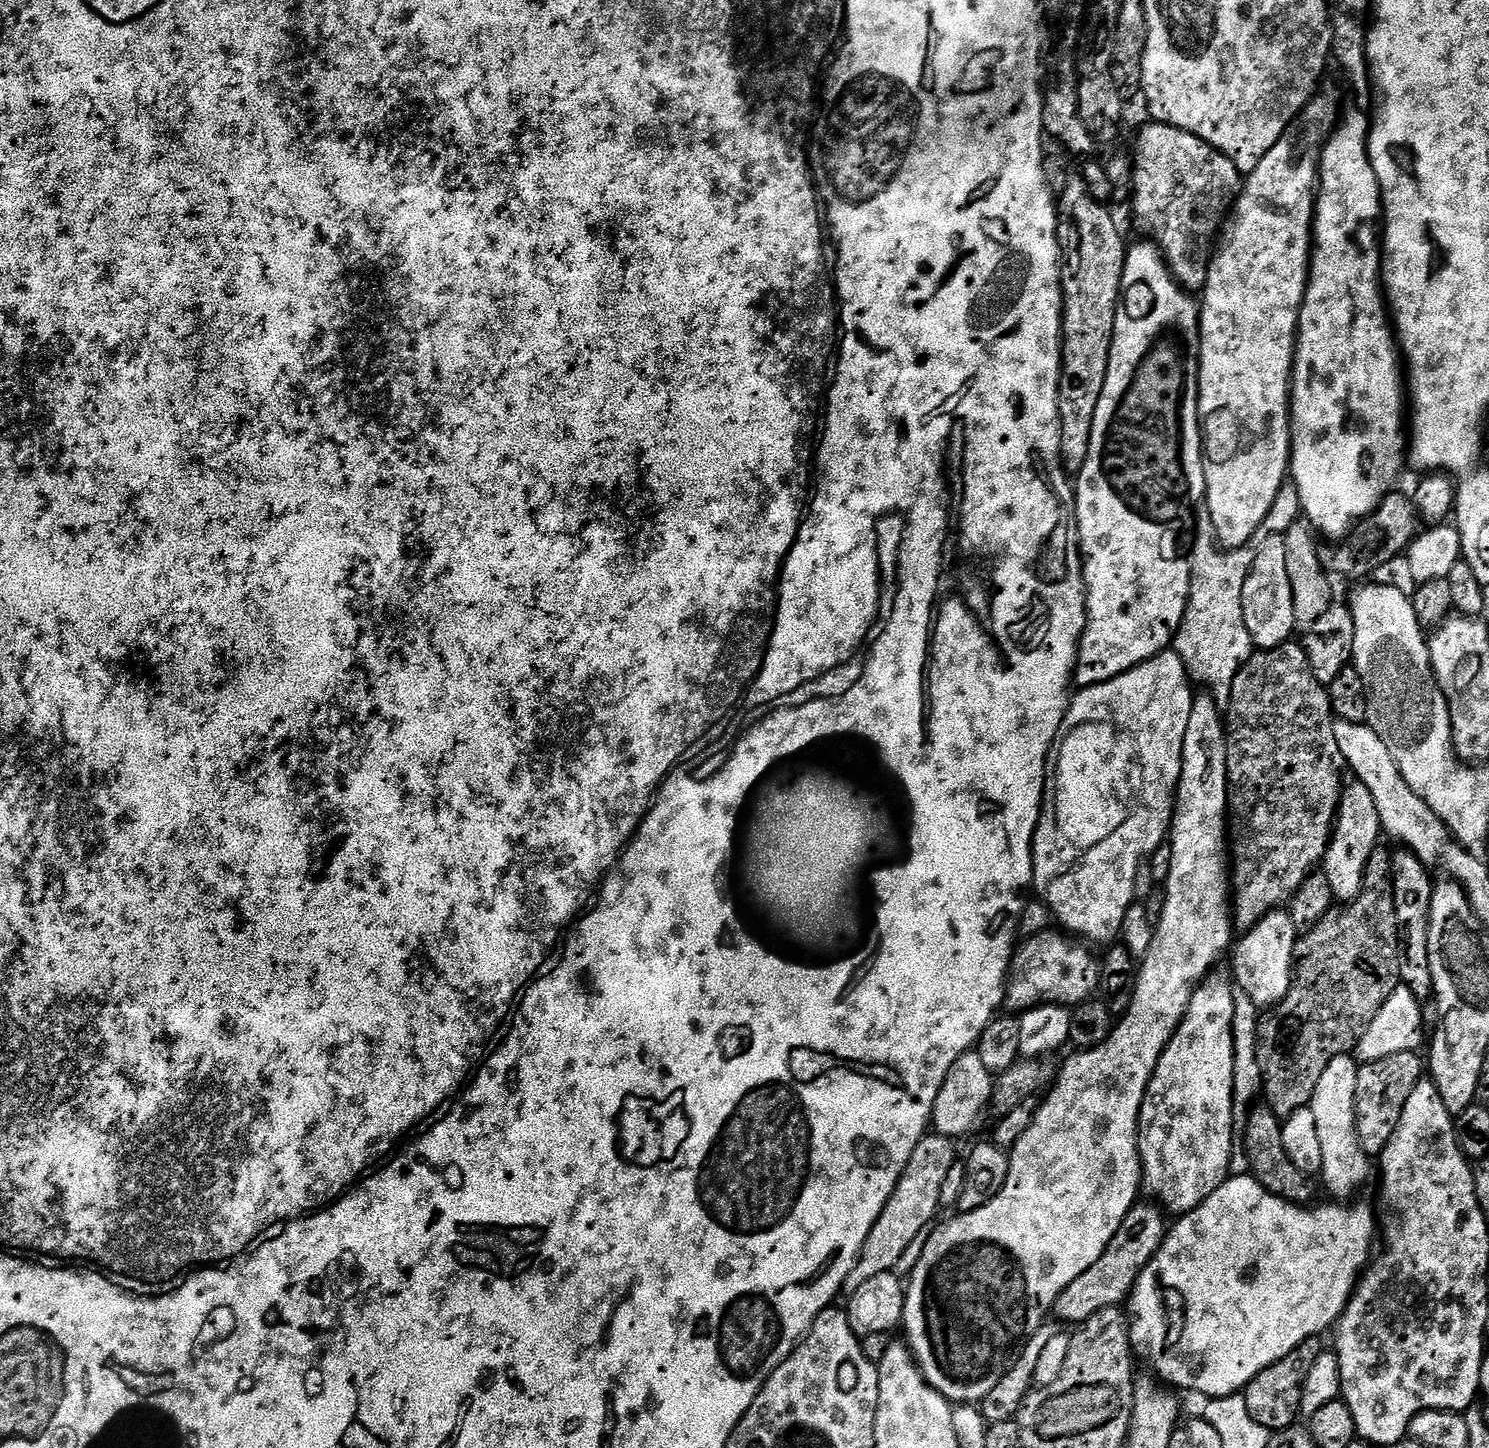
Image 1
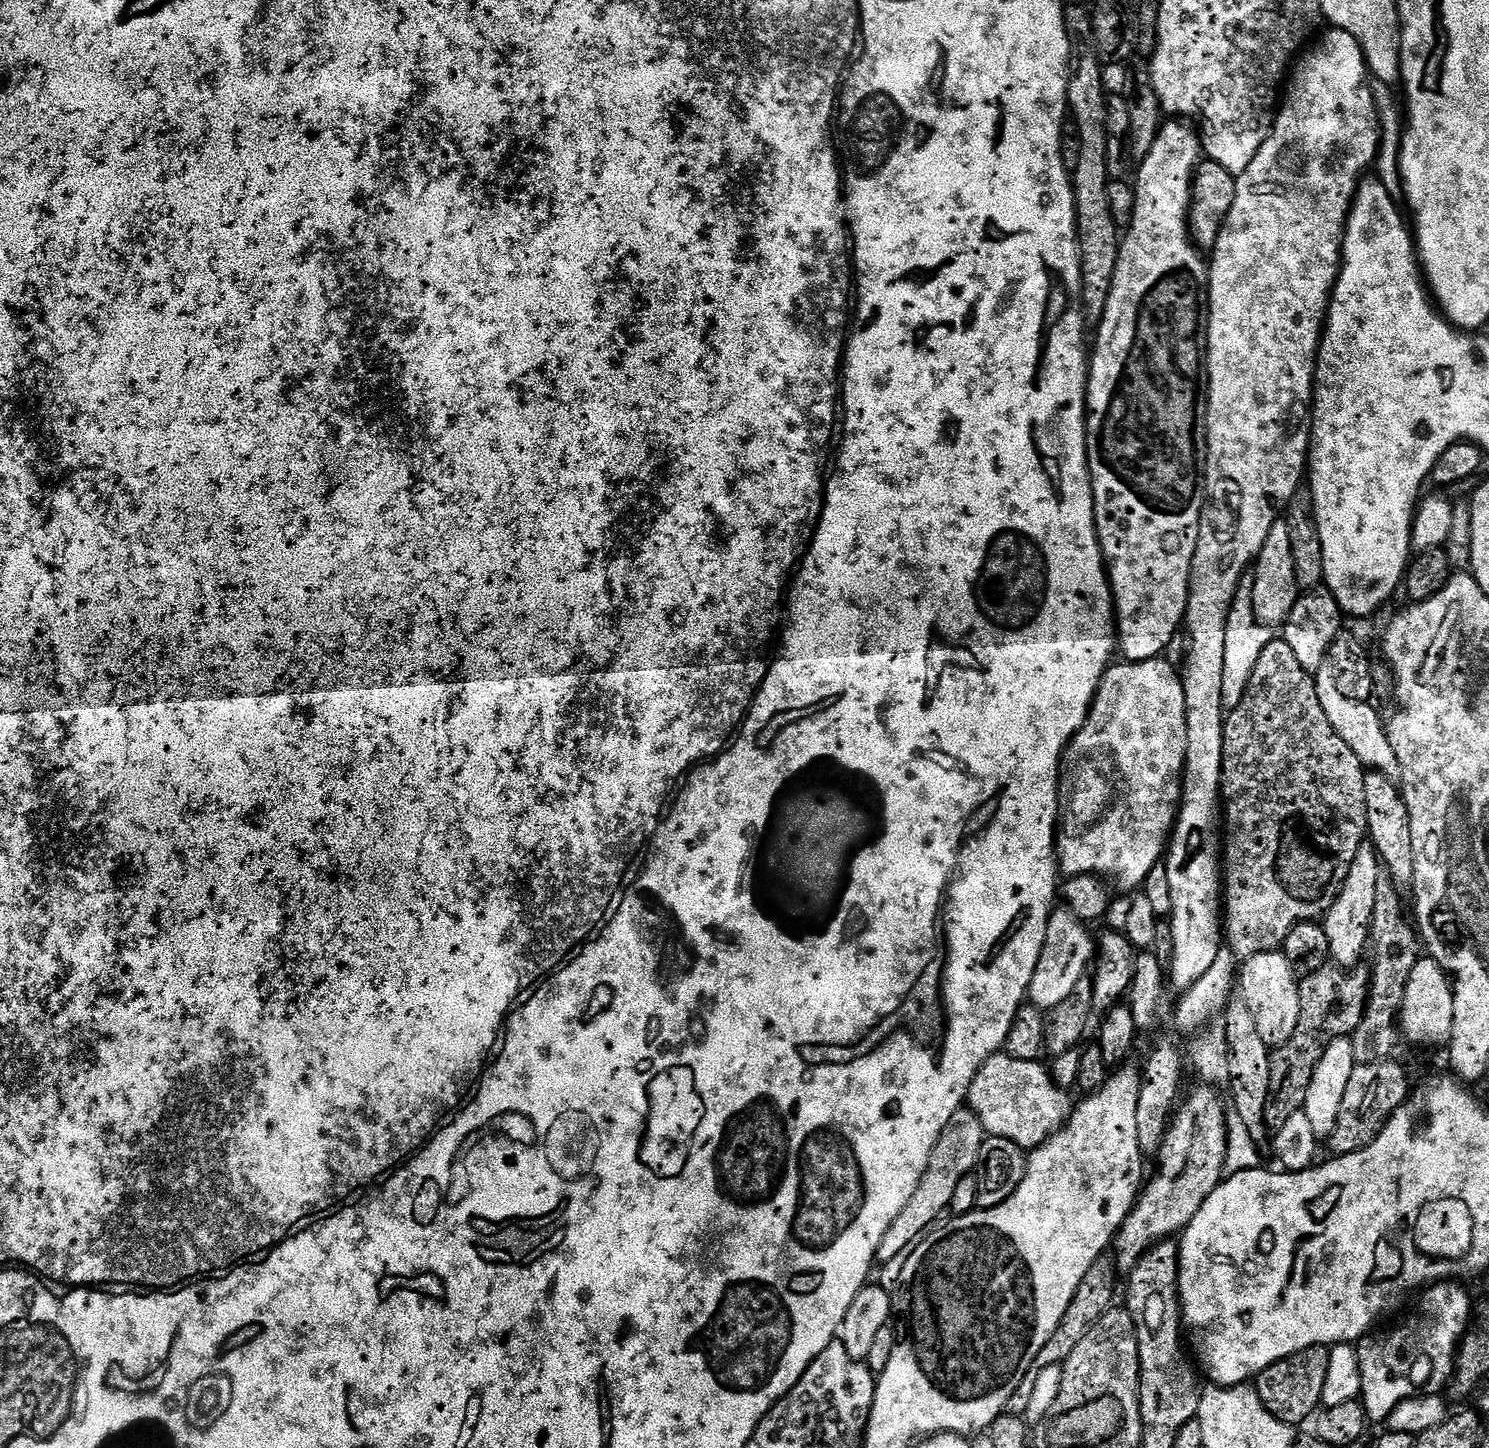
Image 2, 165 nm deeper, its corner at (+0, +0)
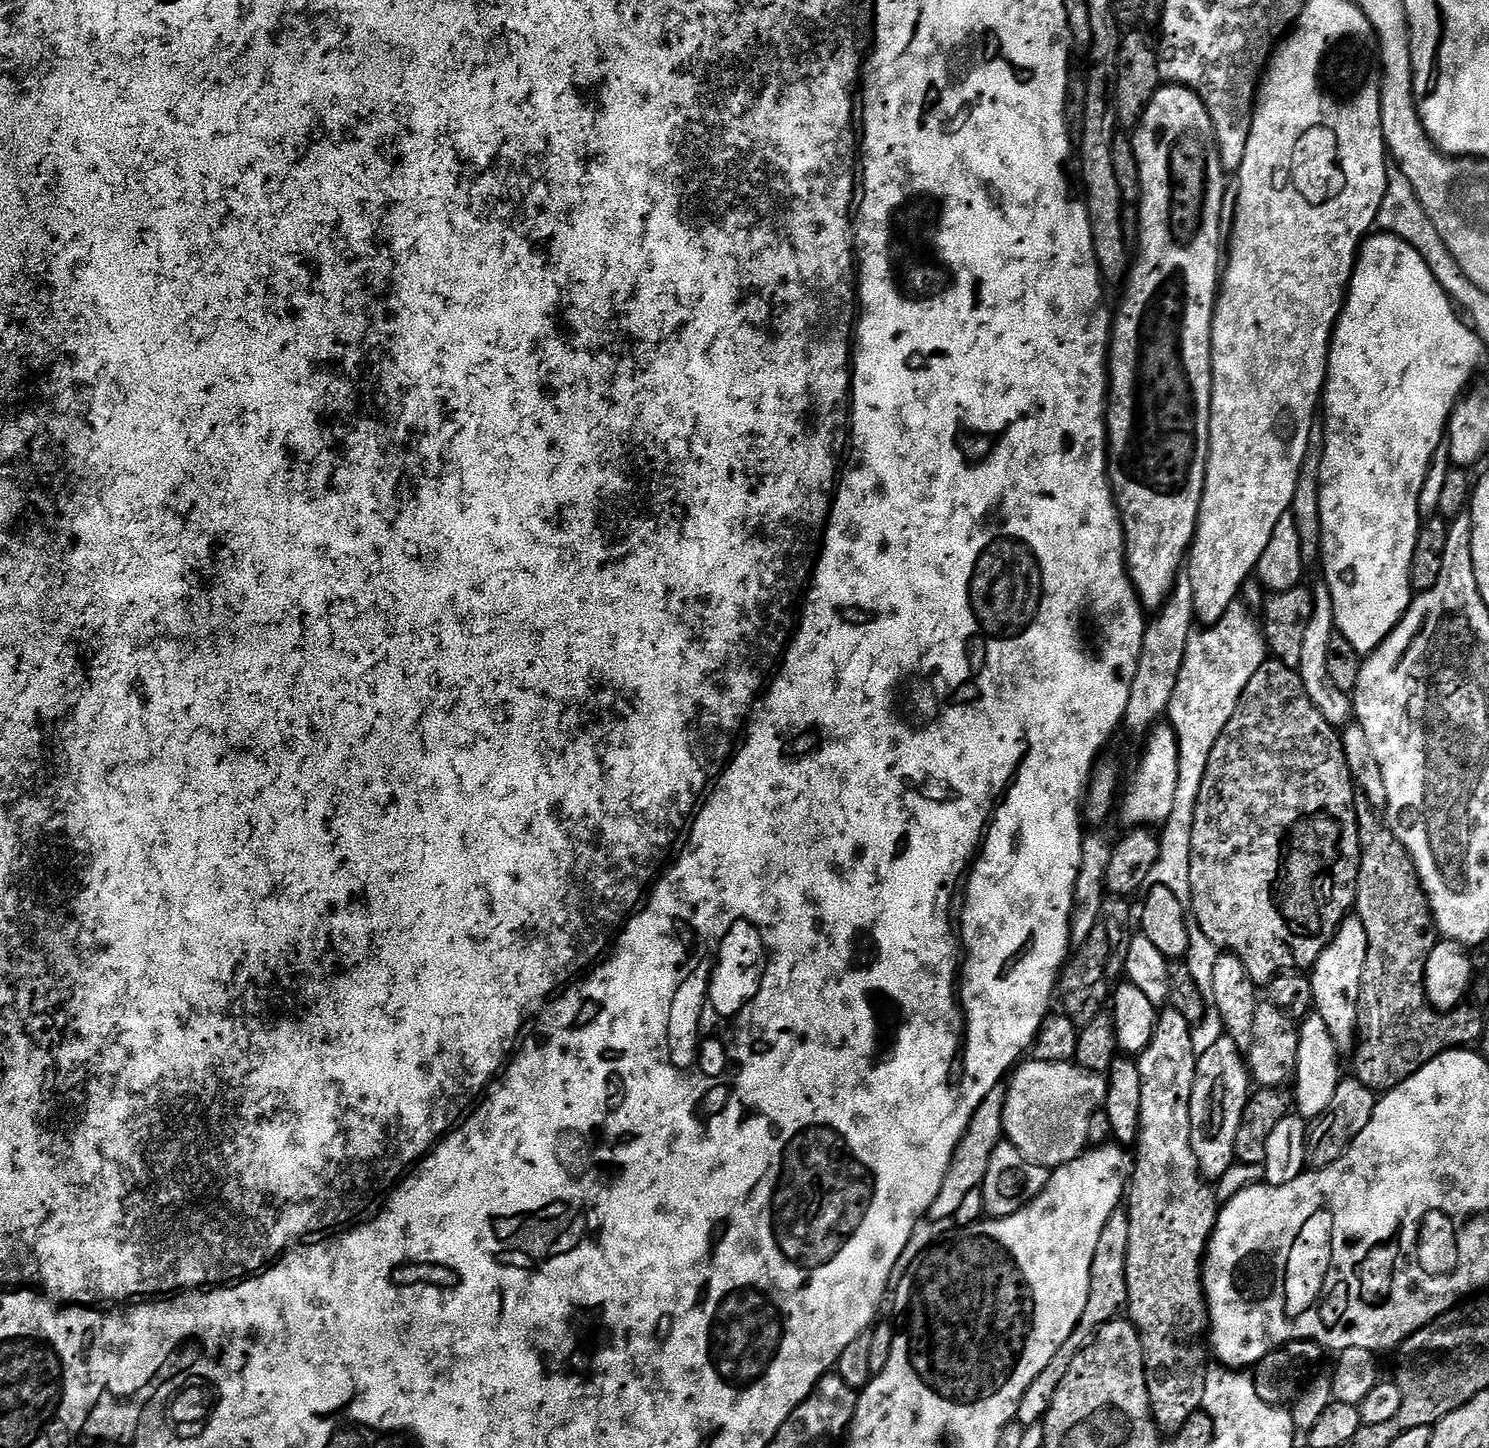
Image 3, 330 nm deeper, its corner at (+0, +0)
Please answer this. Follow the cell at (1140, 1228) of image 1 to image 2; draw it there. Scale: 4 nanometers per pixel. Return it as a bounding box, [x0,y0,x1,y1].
[1114,1086,1227,1273]

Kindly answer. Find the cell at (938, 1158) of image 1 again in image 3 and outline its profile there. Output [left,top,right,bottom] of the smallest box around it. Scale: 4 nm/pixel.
[926,1086,1005,1221]

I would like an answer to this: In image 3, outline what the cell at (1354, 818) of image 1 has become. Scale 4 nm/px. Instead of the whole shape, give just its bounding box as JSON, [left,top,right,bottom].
[1310,914,1367,1054]

